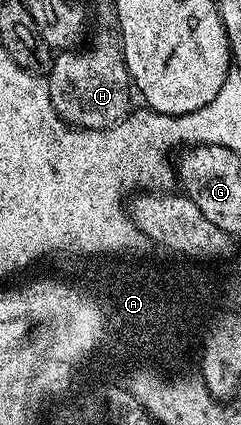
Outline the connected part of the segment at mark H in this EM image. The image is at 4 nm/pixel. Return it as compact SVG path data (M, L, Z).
M115 31L102 33L89 48L83 48L61 51L53 59L46 77L50 102L54 102L54 110L58 110L58 114L73 128L109 128L128 115L128 103L134 97L124 49L120 47L120 37Z

